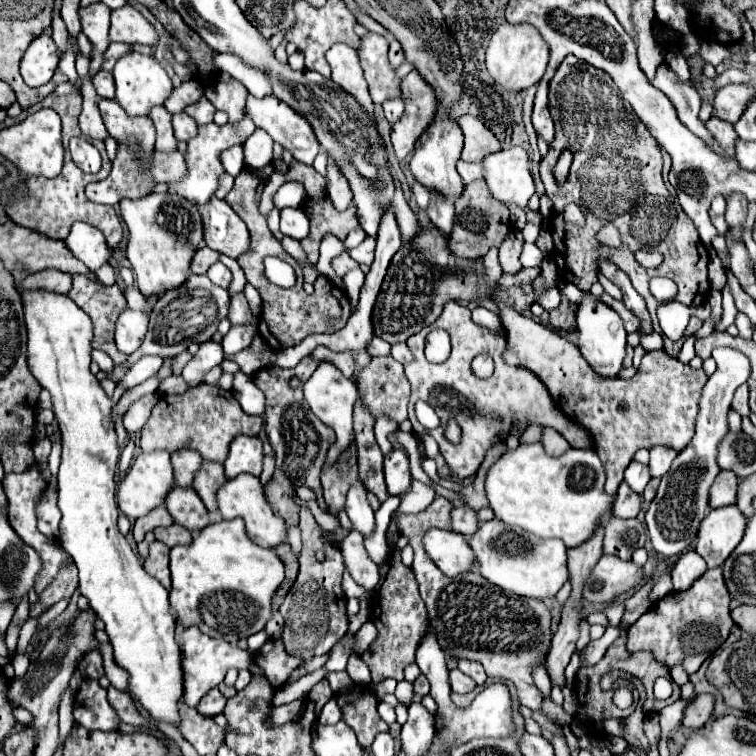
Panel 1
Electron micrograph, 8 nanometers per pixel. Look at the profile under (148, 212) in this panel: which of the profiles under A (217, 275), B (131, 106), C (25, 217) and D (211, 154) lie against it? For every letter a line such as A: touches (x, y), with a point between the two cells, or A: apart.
A: apart
B: apart
C: touches (119, 216)
D: touches (182, 198)

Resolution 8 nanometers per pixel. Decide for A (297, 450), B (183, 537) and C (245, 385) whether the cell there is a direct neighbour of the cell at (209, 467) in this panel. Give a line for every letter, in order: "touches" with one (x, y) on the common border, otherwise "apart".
A: apart
B: apart
C: apart

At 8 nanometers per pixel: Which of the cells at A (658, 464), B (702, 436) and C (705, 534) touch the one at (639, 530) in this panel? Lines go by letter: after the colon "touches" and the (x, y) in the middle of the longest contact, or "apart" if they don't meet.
A: apart
B: touches (647, 531)
C: apart

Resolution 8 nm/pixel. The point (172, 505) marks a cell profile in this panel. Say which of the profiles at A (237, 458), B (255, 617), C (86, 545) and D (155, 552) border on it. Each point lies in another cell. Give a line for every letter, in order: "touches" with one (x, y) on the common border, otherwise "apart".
A: apart
B: touches (202, 528)
C: apart
D: apart

